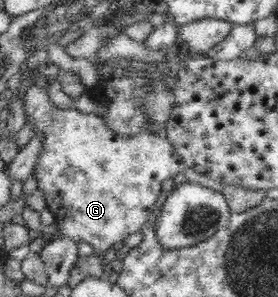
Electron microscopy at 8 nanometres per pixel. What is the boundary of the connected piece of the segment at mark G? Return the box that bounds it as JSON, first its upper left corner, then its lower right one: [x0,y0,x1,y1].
[24,86,186,255]

